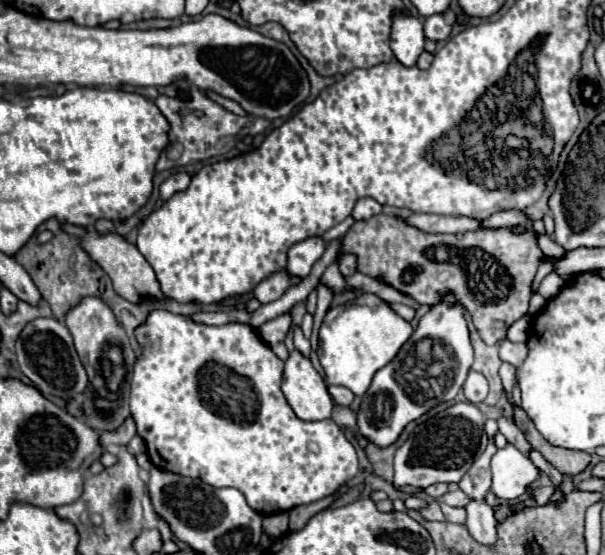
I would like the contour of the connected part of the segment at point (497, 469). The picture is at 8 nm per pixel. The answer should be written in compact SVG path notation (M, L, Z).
M513 445L499 449L491 459L493 485L491 491L509 501L523 495L529 485L539 477L539 469Z

